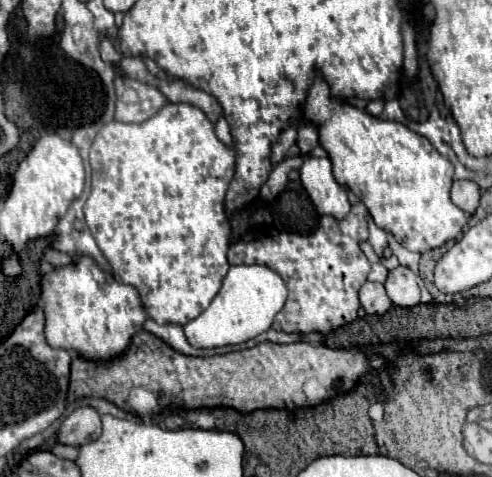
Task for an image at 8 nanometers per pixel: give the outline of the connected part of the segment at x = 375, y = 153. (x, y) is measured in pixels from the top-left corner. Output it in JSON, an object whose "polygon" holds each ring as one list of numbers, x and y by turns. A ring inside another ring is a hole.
{"polygon":[[317,76,309,86,303,120,319,130,319,146,335,164,335,180,347,184,347,190,367,206,375,224,407,244,407,250,423,254,461,234,471,216,449,200,451,162,427,138,401,122,373,116,341,98,333,98,323,76]]}

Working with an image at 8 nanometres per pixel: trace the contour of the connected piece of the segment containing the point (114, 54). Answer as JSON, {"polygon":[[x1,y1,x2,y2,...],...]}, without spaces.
{"polygon":[[103,40,101,42,101,46,99,46,99,50,101,50,101,58,103,58,103,62,107,62,107,64,119,64,119,60,123,58,123,54,115,48,115,44,111,42,111,40]]}

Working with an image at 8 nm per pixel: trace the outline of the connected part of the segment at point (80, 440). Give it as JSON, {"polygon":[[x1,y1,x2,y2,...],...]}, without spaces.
{"polygon":[[93,406,75,408,59,428,59,442,83,446,101,434,101,414]]}

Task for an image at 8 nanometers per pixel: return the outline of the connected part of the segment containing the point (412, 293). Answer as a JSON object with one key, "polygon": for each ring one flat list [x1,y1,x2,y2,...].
{"polygon":[[397,266,389,272,385,282,387,296,395,306,415,306,419,304,419,284,417,274,407,266]]}

